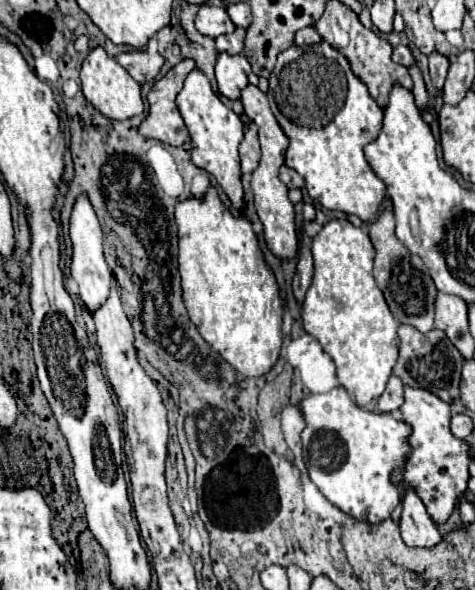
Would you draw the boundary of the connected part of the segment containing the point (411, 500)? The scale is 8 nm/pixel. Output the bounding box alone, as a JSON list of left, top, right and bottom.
[399,489,443,549]

